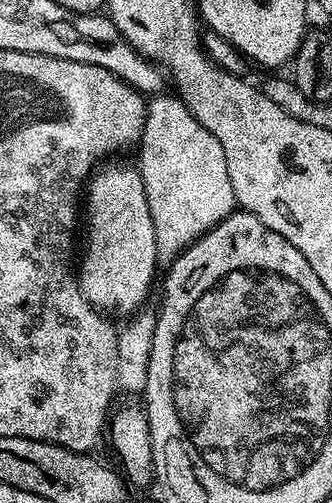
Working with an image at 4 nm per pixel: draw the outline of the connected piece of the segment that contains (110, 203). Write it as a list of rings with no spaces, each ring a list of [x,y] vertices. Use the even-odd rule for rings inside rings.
[[[101,164],[86,185],[88,234],[84,237],[84,258],[78,261],[78,280],[80,294],[92,304],[94,309],[113,318],[124,316],[127,318],[143,306],[140,304],[147,299],[148,288],[152,285],[152,276],[158,268],[154,223],[150,219],[150,209],[146,203],[146,187],[142,183],[139,168],[135,164],[108,164]]]

